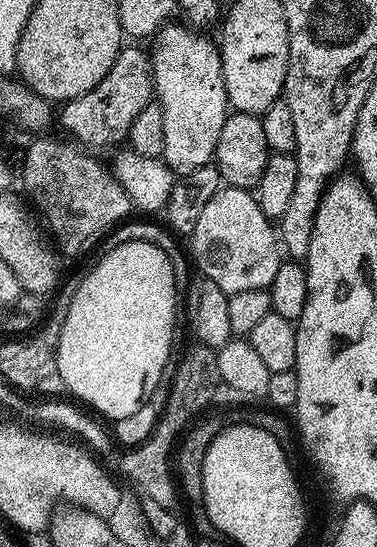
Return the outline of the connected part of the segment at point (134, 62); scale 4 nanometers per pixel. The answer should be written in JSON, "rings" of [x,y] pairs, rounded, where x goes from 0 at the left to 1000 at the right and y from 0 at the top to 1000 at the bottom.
{"rings":[[[347,82],[329,84],[316,95],[310,112],[300,112],[300,126],[289,126],[289,133],[279,133],[279,141],[268,141],[268,148],[257,148],[257,155],[247,155],[247,163],[236,163],[236,170],[215,170],[215,177],[202,181],[180,181],[164,190],[151,218],[167,223],[167,232],[202,254],[210,261],[223,261],[231,269],[294,269],[305,272],[318,267],[316,261],[340,252],[347,245],[347,230],[353,221],[363,221],[363,214],[374,207],[374,199],[385,199],[385,192],[403,186],[411,150],[401,144],[401,104],[387,91],[377,93],[377,84]]]}

